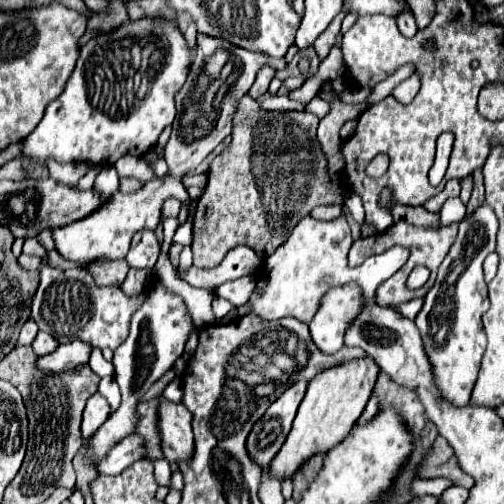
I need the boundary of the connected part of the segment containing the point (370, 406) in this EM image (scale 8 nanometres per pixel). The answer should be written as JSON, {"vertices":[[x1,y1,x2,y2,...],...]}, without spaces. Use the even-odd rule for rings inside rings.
{"vertices":[[371,396,364,412,360,416,360,418,357,421,358,425,364,425,366,424,371,418,373,418,378,412,378,399,375,396]]}

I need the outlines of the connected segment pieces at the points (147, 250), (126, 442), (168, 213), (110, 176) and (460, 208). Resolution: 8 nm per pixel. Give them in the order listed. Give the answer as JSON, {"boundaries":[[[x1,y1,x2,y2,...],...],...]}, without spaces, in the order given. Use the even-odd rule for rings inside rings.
{"boundaries":[[[142,230,142,232,134,234,134,242,130,246,126,262,130,268,150,268,156,264,158,254,160,254,160,244,158,244,154,232]],[[130,434,114,446,110,456,106,458,106,462,100,464,98,470,104,474,120,474,124,468,140,458,146,458,146,440,140,434]],[[168,198,162,206,162,218,160,220,164,222,166,218,176,218,178,212,180,212,180,202,176,198]],[[108,165,98,172,92,190,98,190,100,194,111,196,119,189,119,179,120,177,113,165]],[[450,198,442,210,440,210,440,220,442,224,452,224,460,222,464,218,464,202,460,198]]]}

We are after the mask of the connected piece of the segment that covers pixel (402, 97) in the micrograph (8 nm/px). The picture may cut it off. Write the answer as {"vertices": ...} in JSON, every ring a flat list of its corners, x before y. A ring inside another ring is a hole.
{"vertices":[[412,74,408,80,404,80,402,84,398,84,398,86,392,90,392,96,394,96,396,100,400,100,400,102,410,102,410,98,416,96,418,88,420,88,420,80,418,80,416,74]]}

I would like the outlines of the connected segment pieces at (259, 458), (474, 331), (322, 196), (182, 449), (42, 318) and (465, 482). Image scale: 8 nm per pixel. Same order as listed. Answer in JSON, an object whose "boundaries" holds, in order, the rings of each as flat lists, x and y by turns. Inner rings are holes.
{"boundaries":[[[296,382,294,386,290,386,252,426,252,432,246,440,246,448,250,458,254,458,258,466,266,468,280,450,282,442,286,440,292,428,292,420,304,398,306,386,306,382]],[[482,204,472,216,460,222,460,232,444,258,436,284,424,300,424,308,416,316,426,356,432,364,434,386,442,398,454,406,470,402,472,388,478,378,482,354,486,350,486,334,482,330,482,314,488,310,488,288,484,282,482,262,496,248,496,216,488,204]],[[248,94,240,98,232,144,212,160,208,184,198,198,192,242,194,266,212,268,238,244,250,246,264,260,288,238,296,222,310,214,314,208,310,204,342,202,342,186,330,184,326,158,316,140,318,120,306,110,262,112],[310,182,314,182,314,198,310,198]],[[168,400,160,402,160,432,162,432,162,450,168,462,188,462,194,454,194,434,190,410,182,404]],[[36,238,26,240,22,252,42,258,40,286,32,302,32,318,42,332,52,334,60,344,82,340,90,342,92,346,110,350,116,350,126,340,126,334,130,334,130,318,134,310,138,310,136,306,142,304,142,294,128,298,118,286,96,286,94,278,86,270,72,268,62,272,46,266,46,250,40,246]],[[438,436,434,440,432,448,422,458,422,462,418,466,418,476,420,478,448,478,452,484,460,484,466,490,470,490,474,486,472,484,474,480,460,470,458,462,454,460,452,448,448,446,446,440,442,440,442,436]]]}

